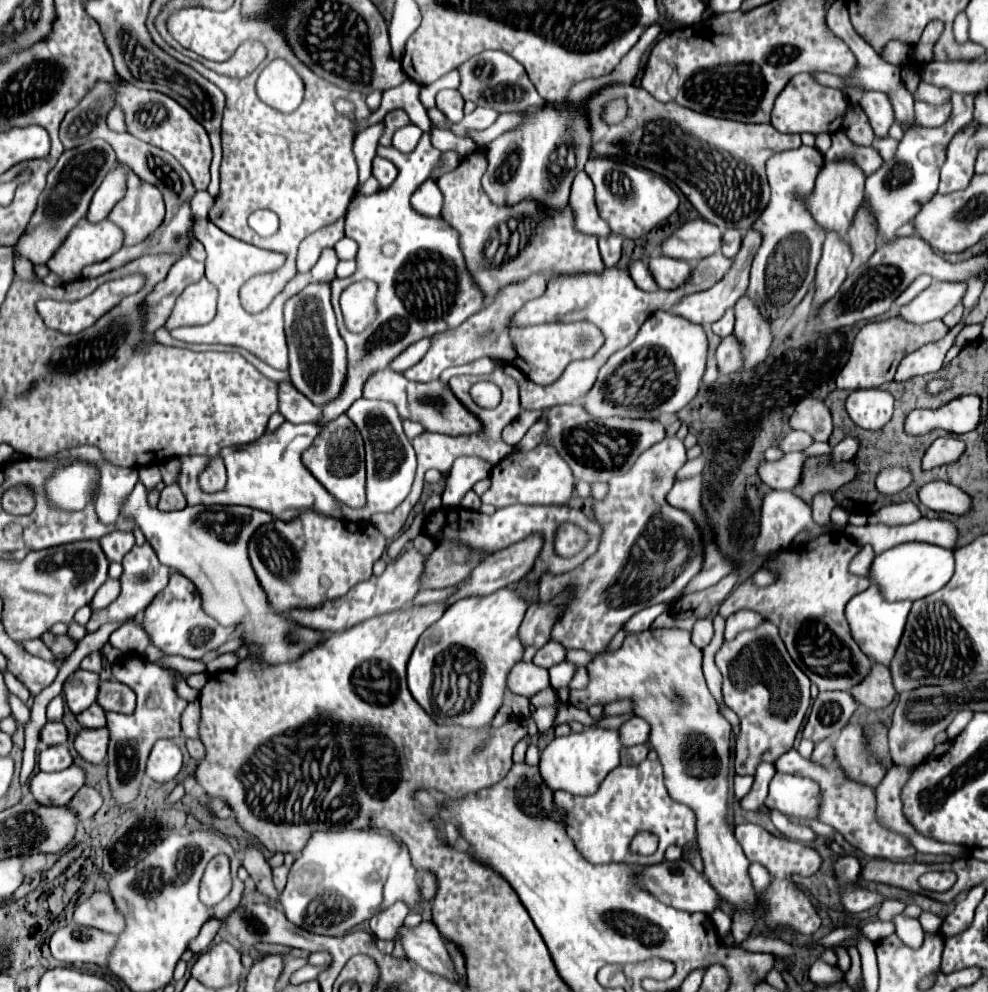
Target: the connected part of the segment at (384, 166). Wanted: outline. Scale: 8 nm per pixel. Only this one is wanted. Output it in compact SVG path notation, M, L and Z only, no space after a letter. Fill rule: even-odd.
M376 156L374 158L374 166L372 166L372 174L374 174L374 178L378 178L382 188L388 188L396 180L398 170L396 170L396 166L390 160Z

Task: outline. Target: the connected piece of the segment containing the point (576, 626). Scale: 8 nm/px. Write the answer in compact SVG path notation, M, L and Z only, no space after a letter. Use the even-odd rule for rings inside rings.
M664 438L662 442L654 444L646 452L638 456L634 466L622 474L614 476L608 482L608 494L602 500L592 502L592 514L594 520L602 528L600 544L594 556L584 560L578 568L564 572L564 574L552 574L544 572L540 578L540 600L550 600L560 592L560 588L566 588L568 584L576 586L576 598L568 606L568 612L560 618L560 622L554 626L552 640L562 642L568 650L582 648L592 654L602 652L610 640L616 636L616 632L642 608L660 604L660 602L672 602L678 600L684 592L684 588L690 584L690 580L702 572L704 568L704 544L702 544L702 532L694 518L680 510L670 508L666 496L672 490L672 484L676 480L676 472L686 464L686 448L680 438Z

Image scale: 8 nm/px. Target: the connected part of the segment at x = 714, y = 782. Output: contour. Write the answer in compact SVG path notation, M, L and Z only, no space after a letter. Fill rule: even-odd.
M656 628L636 636L626 636L624 644L616 652L598 654L588 664L588 686L584 690L570 690L570 704L576 708L590 708L594 704L608 704L614 700L630 698L634 700L634 714L644 718L650 724L650 744L658 752L658 758L664 766L666 788L678 804L692 808L696 814L696 840L704 860L704 872L712 882L712 888L732 906L738 908L732 922L732 936L735 946L748 936L754 926L750 906L754 904L748 878L748 858L740 848L734 832L728 824L728 786L730 786L730 732L732 726L728 720L718 716L716 700L712 698L704 674L702 674L702 650L696 648L690 640L688 630L668 630Z

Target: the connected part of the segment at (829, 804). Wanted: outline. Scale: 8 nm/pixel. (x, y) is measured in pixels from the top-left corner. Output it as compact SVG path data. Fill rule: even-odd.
M792 748L784 756L780 756L774 762L774 766L778 772L810 776L812 780L816 780L822 790L822 806L824 806L824 808L820 808L820 822L836 828L854 848L862 850L866 856L886 858L886 860L906 860L906 858L916 856L916 848L912 848L912 842L908 838L904 838L904 834L888 830L878 820L878 816L876 816L876 788L852 780L838 766L820 766L820 764L812 762L810 758L802 758L796 748Z

